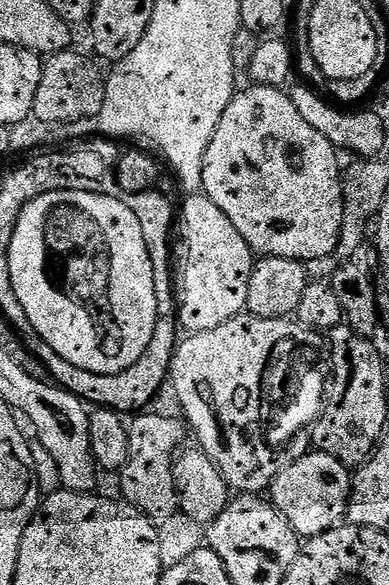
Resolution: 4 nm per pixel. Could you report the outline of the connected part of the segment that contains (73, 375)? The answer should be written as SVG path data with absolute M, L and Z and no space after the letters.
M164 327L157 328L150 347L136 363L126 371L114 375L98 375L90 371L82 371L82 367L74 367L70 363L66 363L66 359L62 359L62 355L58 355L52 350L37 333L29 332L27 336L26 348L45 366L47 376L55 384L67 389L68 392L92 407L115 410L120 415L132 415L137 411L147 410L151 406L148 404L155 399L156 392L163 385L165 388L170 377L174 345L173 342L168 342L172 337L171 331Z

